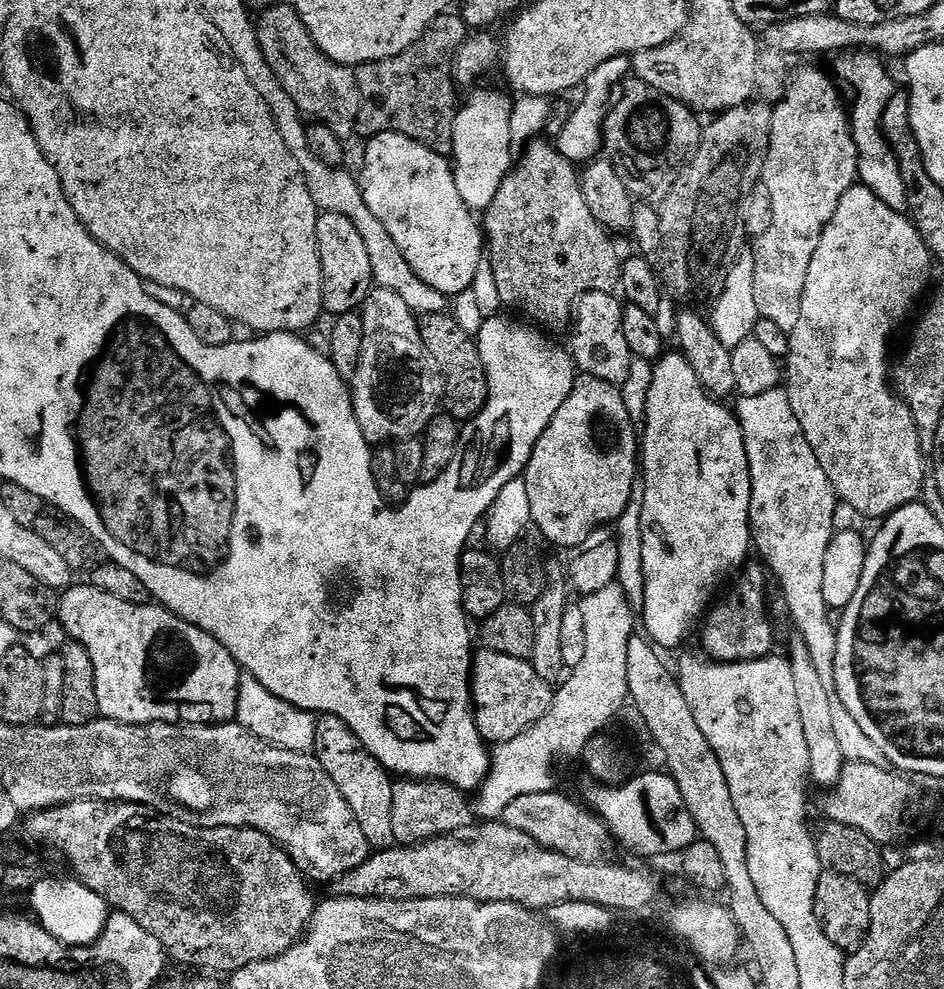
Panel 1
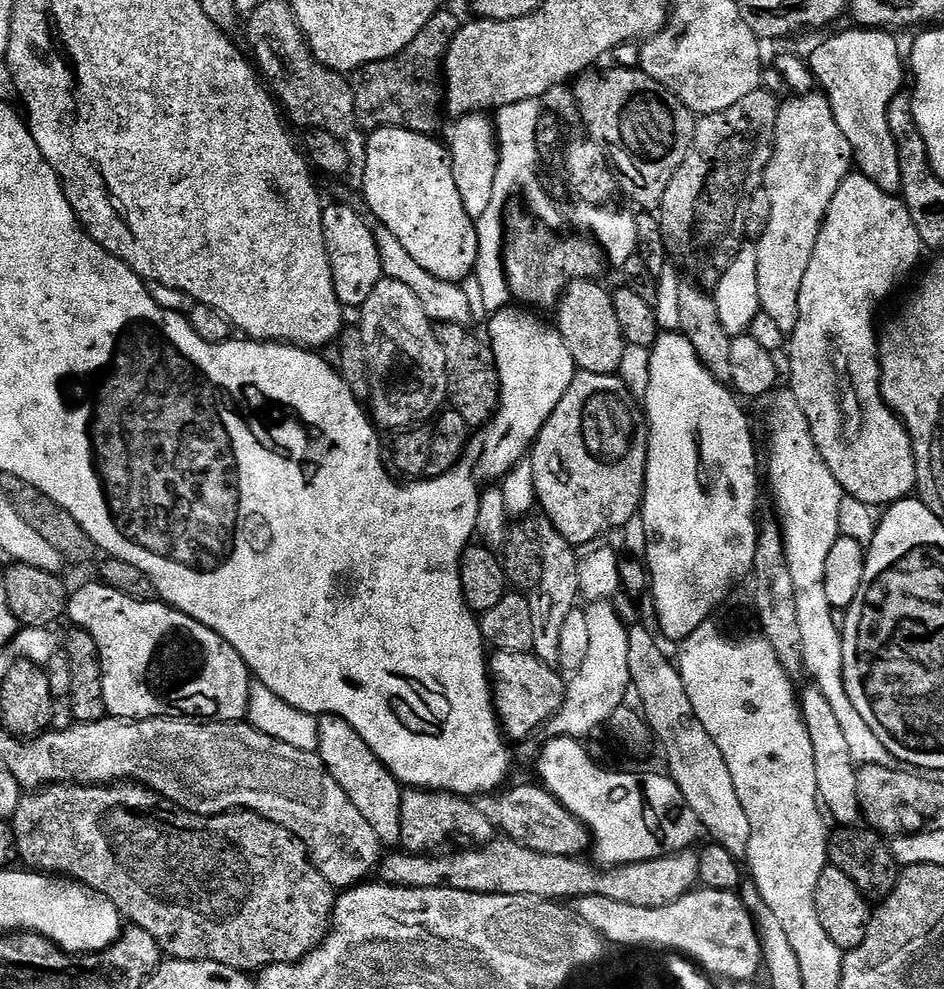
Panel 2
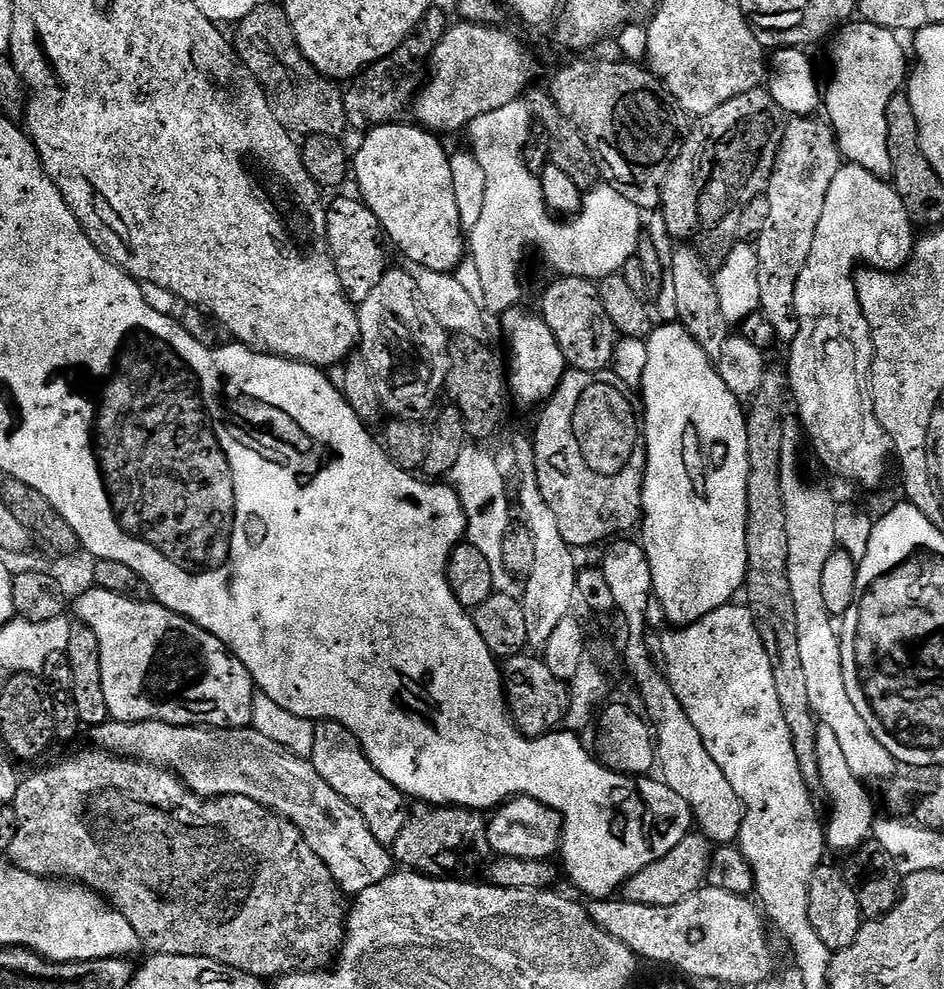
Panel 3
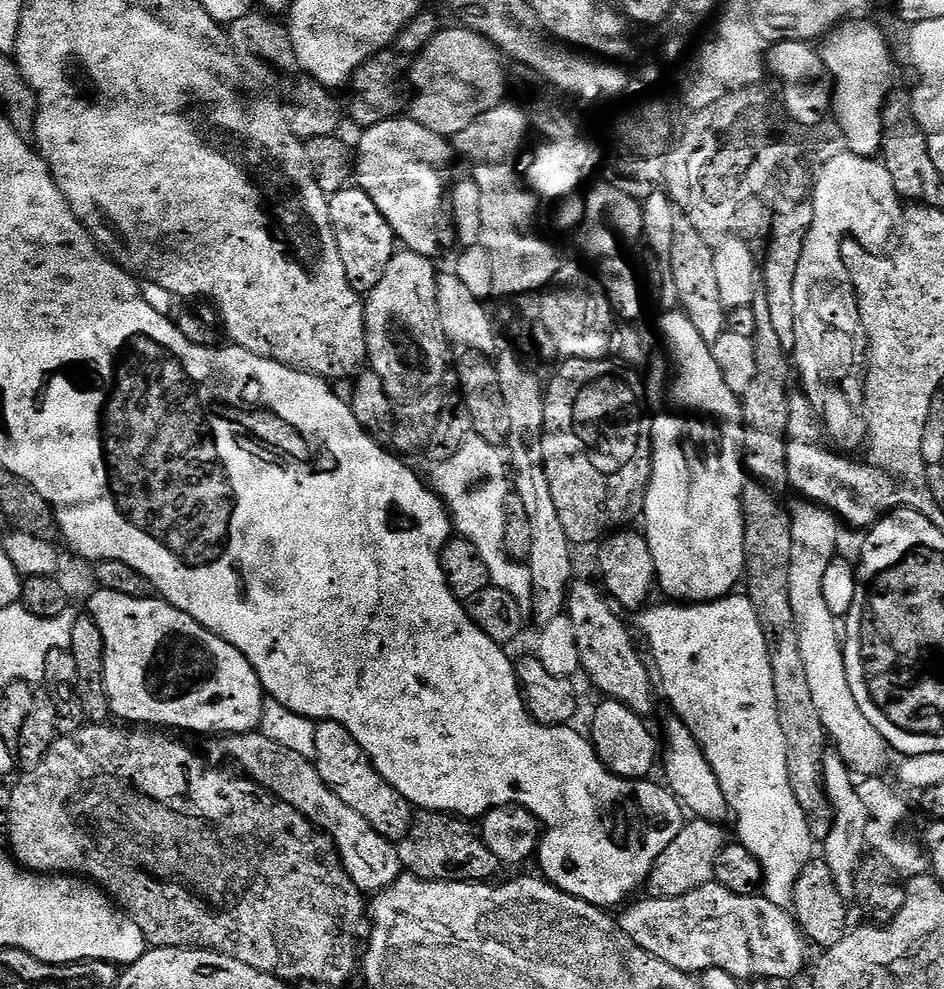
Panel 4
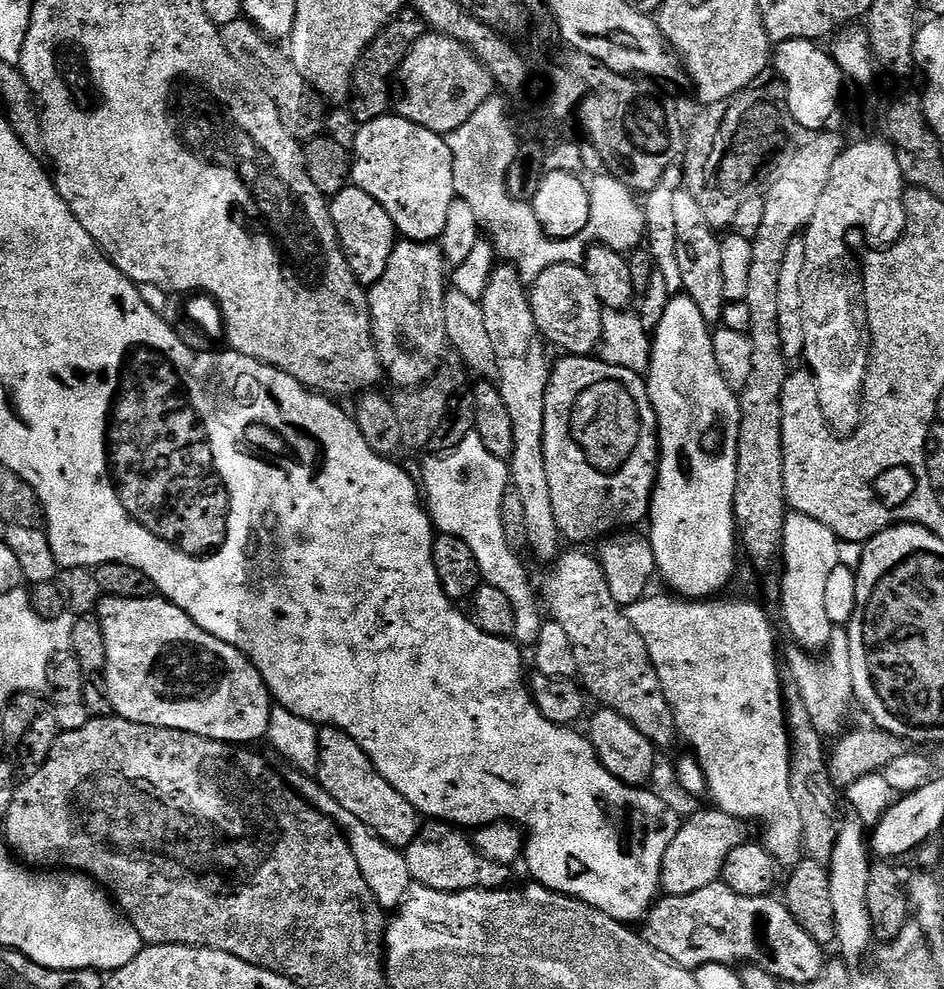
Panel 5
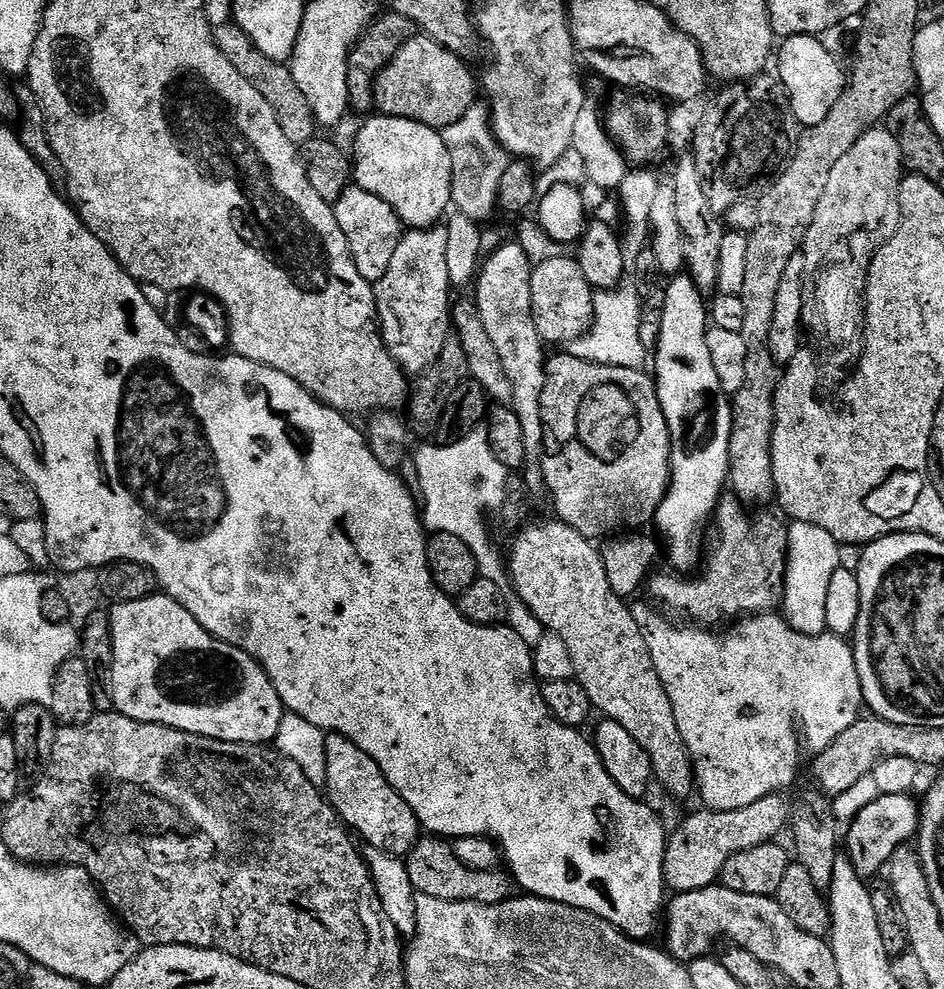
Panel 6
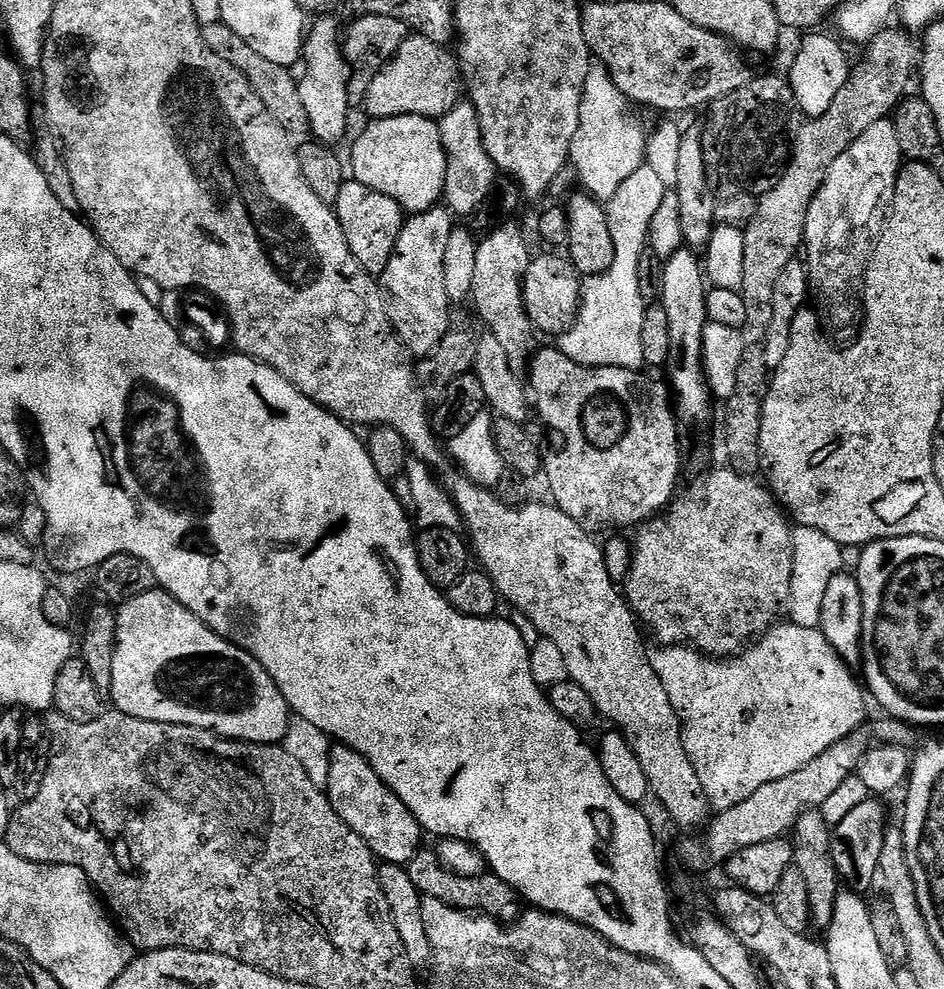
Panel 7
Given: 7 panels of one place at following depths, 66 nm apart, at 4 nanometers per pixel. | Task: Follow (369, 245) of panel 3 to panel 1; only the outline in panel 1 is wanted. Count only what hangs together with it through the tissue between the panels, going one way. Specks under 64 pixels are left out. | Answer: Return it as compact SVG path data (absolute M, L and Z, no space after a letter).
M320 212L316 217L316 253L320 256L322 266L324 312L335 318L357 311L372 293L374 281L366 242L362 242L362 234L358 234L354 222L342 214Z

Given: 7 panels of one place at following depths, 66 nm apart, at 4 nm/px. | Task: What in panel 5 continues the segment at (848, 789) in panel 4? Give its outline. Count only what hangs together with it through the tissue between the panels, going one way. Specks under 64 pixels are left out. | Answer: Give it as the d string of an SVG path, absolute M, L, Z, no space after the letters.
M851 818L839 825L836 833L836 841L834 842L834 854L831 862L828 863L828 877L830 878L830 903L834 906L834 922L836 923L835 947L840 947L840 952L845 961L860 960L868 952L868 943L873 943L872 923L870 922L870 914L868 913L868 903L866 902L866 886L868 885L868 870L870 867L870 856L866 851L866 830L859 823L861 821Z

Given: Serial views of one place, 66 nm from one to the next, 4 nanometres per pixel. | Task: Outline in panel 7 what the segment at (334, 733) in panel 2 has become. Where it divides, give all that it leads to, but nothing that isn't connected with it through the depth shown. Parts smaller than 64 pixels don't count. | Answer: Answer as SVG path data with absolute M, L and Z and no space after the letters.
M339 742L333 743L330 754L330 778L326 789L329 802L334 806L334 810L372 848L372 854L377 861L384 864L398 864L407 866L414 859L417 852L421 851L420 836L422 829L420 823L414 818L414 814L382 782L382 778L370 766L362 754L349 748L347 744Z

